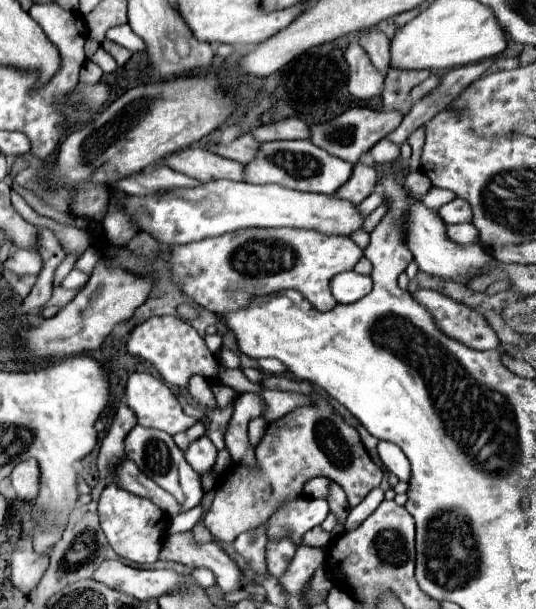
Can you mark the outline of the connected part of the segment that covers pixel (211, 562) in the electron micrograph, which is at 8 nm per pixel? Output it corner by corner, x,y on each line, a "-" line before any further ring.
192,530
166,538
160,560
180,562
186,566
206,566
216,574
220,588
240,588
242,570
236,566
236,562
215,542
198,546
194,542

